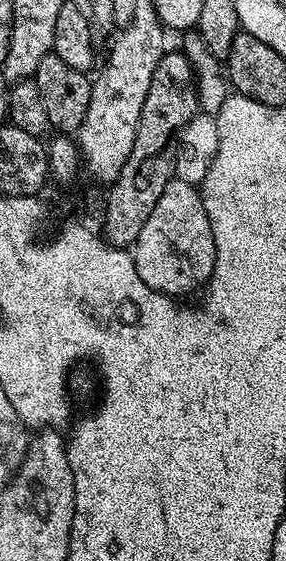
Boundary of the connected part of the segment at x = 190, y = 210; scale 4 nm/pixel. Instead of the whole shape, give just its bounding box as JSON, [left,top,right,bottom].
[131,180,215,298]

